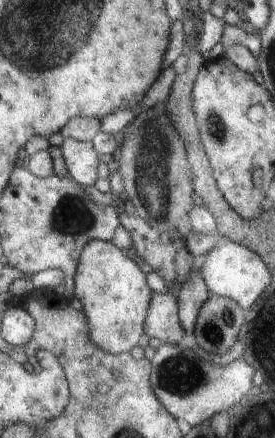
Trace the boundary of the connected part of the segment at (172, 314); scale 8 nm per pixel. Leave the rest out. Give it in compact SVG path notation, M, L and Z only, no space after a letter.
M170 292L168 294L153 293L146 333L151 337L157 337L161 343L172 345L177 345L183 338L185 332L178 317L178 301Z

